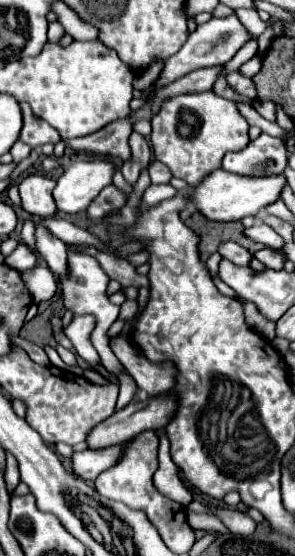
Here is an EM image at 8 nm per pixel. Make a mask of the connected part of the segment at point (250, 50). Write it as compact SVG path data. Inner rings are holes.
M258 39L247 42L235 56L224 65L221 75L227 75L229 72L238 70L242 64L250 60L258 53Z

